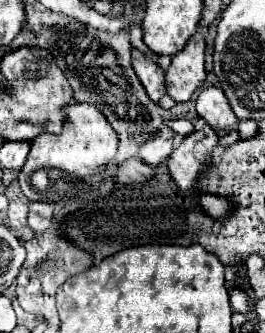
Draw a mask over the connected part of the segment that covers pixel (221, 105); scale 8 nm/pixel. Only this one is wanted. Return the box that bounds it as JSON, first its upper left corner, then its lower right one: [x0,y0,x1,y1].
[196,87,238,131]

